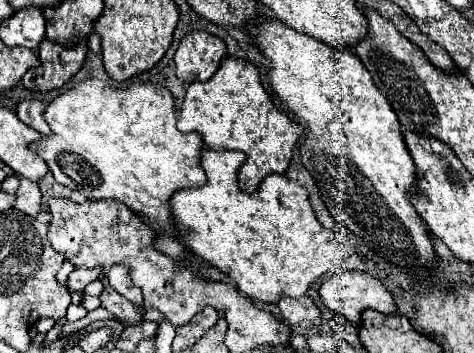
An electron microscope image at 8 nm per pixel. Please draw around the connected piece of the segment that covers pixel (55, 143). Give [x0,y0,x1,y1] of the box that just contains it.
[30,79,206,231]

